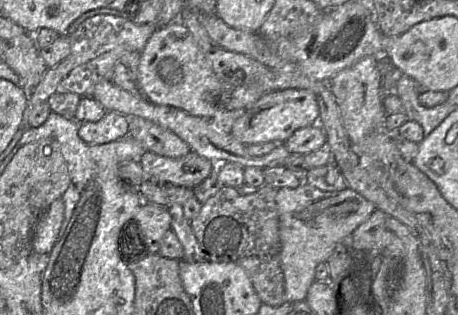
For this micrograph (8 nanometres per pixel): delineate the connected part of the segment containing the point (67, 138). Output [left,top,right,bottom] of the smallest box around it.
[17,111,97,236]

